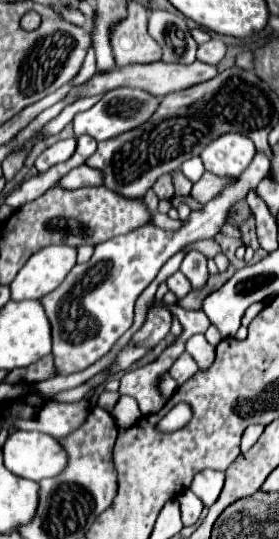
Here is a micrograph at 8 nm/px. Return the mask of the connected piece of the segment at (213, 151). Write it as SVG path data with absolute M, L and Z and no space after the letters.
M223 134L201 152L201 158L205 170L211 170L217 176L239 176L255 154L257 150L251 138L243 134Z

